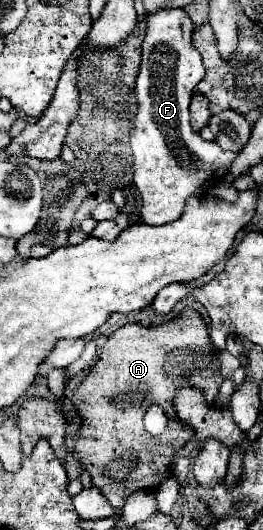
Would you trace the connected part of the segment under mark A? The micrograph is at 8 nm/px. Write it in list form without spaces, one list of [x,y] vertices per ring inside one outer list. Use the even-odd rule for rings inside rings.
[[[185,308],[179,316],[159,326],[155,324],[143,326],[137,322],[125,324],[123,328],[115,330],[107,338],[101,352],[105,352],[105,358],[93,366],[93,370],[85,376],[85,380],[73,392],[73,398],[71,398],[85,420],[85,424],[79,430],[81,436],[77,438],[75,458],[91,474],[93,486],[97,486],[103,492],[103,496],[111,502],[111,506],[121,508],[135,490],[141,490],[141,488],[157,490],[161,482],[171,478],[171,464],[175,462],[177,452],[183,446],[187,446],[187,442],[193,436],[191,430],[187,430],[187,426],[183,426],[181,422],[175,422],[175,410],[171,410],[171,398],[177,388],[195,386],[197,390],[203,390],[207,400],[215,400],[223,382],[221,358],[219,358],[219,350],[209,340],[205,320],[193,308]],[[151,404],[161,406],[169,416],[169,424],[165,432],[159,436],[151,436],[143,426],[143,416]]]

